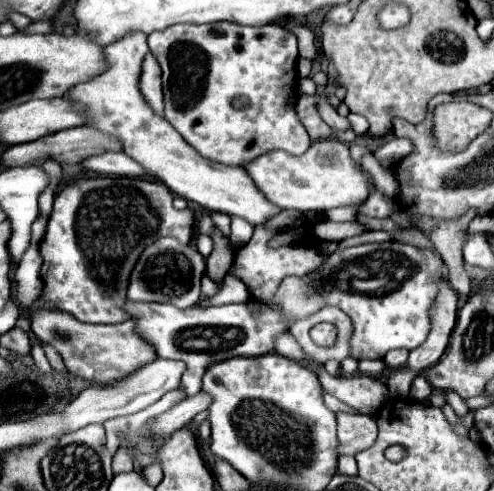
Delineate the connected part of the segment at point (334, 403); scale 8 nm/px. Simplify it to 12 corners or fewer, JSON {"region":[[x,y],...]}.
{"region":[[325,392],[325,404],[335,414],[359,414],[355,408],[343,404]]}

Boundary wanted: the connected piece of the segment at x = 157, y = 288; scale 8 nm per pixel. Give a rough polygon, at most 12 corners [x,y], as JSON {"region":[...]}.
{"region":[[175,238],[141,254],[127,296],[191,308],[205,258]]}

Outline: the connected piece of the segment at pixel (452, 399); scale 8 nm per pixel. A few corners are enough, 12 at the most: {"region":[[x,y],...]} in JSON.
{"region":[[445,390],[447,404],[461,416],[469,412],[467,404],[455,390]]}

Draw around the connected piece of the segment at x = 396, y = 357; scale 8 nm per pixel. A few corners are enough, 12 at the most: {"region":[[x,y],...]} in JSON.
{"region":[[391,350],[383,360],[389,370],[405,366],[409,352]]}

